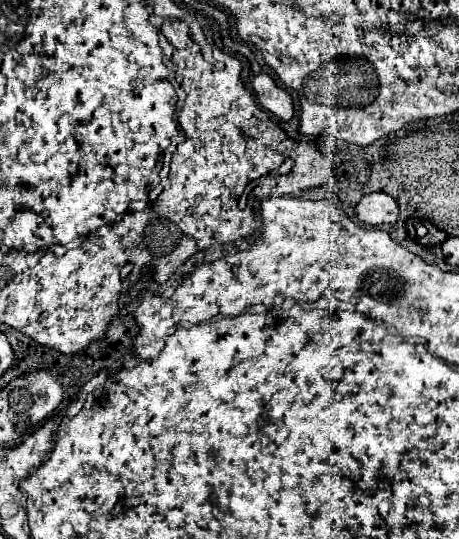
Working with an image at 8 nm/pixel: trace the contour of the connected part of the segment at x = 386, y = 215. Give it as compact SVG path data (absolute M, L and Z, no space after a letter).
M371 193L357 203L355 213L367 225L395 225L399 217L399 205L387 193Z

